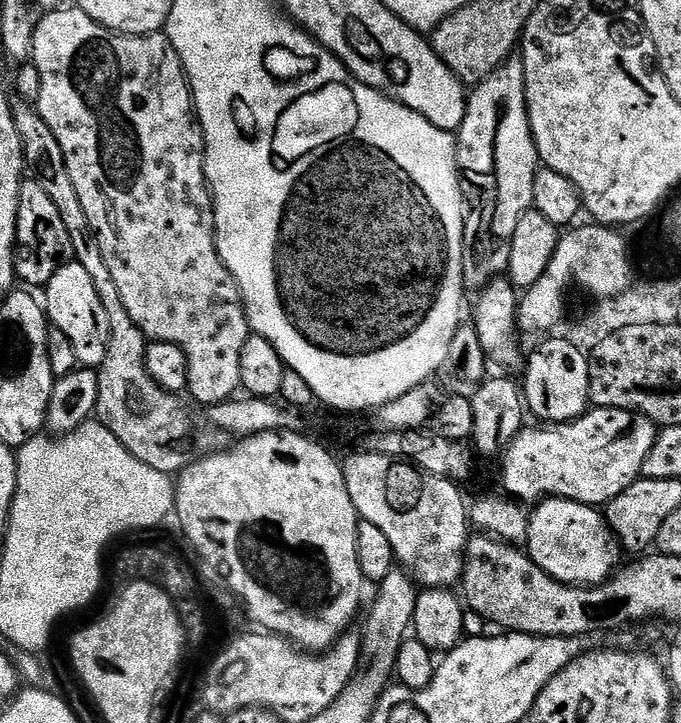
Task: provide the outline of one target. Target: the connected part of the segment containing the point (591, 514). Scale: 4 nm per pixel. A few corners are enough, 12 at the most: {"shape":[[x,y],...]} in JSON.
{"shape":[[544,498],[526,551],[563,584],[613,575],[599,507]]}

